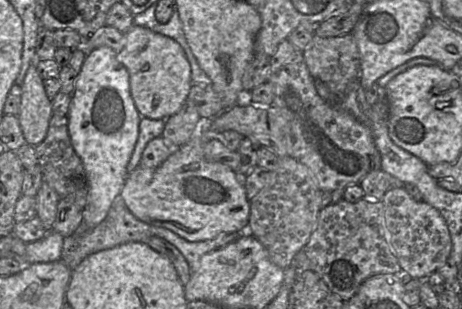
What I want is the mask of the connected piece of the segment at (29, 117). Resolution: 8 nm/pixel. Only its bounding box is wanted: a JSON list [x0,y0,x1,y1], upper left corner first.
[17,62,53,146]

